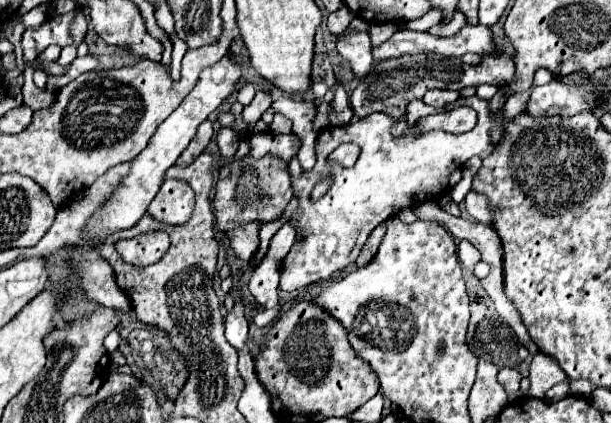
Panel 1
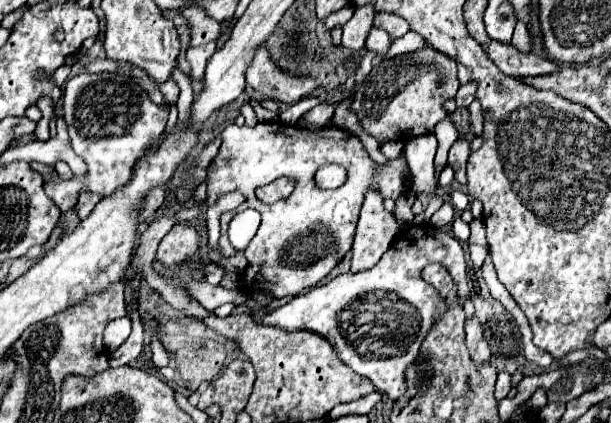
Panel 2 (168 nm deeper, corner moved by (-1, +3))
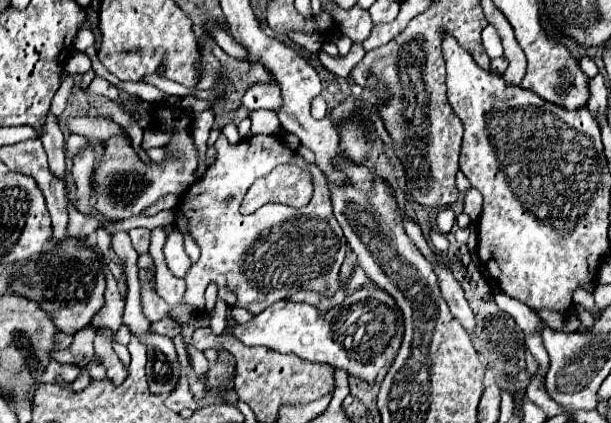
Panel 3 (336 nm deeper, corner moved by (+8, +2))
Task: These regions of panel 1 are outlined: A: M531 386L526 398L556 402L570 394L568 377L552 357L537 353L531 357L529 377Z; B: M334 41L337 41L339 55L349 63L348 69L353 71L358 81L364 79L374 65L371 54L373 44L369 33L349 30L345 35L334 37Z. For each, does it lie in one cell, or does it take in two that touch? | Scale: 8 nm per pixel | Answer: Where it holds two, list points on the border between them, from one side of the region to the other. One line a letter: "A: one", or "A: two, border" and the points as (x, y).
A: two, border (567, 382), (551, 386), (545, 392), (544, 399)
B: one

